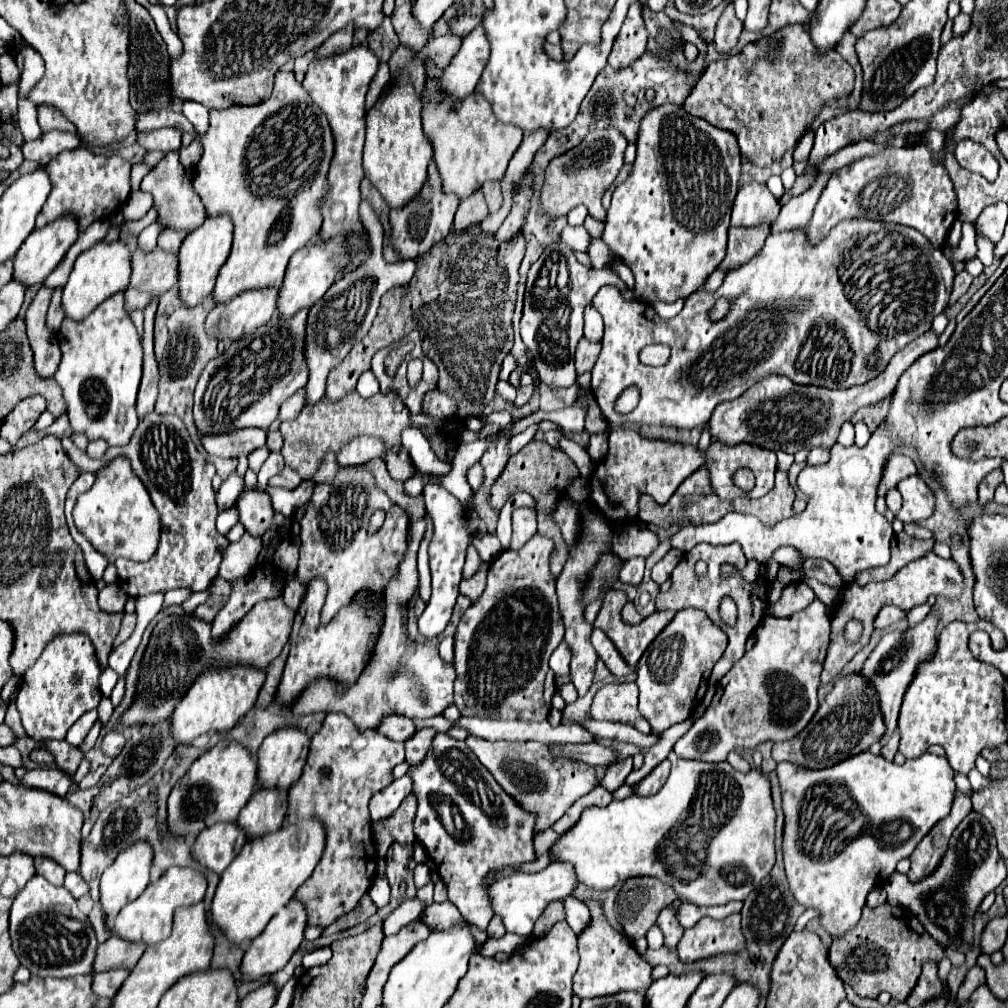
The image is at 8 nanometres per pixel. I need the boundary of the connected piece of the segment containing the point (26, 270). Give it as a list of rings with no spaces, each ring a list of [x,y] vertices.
[[[64,216],[64,218],[48,224],[46,228],[34,230],[24,240],[24,244],[20,246],[20,250],[18,250],[16,258],[14,258],[14,278],[18,282],[22,282],[26,288],[30,288],[30,286],[34,286],[38,282],[44,282],[48,278],[48,274],[56,268],[56,264],[64,258],[68,248],[76,242],[76,238],[78,238],[78,226],[76,226],[72,216]]]

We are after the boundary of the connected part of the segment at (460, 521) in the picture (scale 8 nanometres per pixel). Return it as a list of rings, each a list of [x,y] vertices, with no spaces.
[[[426,484],[424,486],[424,502],[426,502],[426,512],[432,516],[434,520],[434,536],[430,542],[430,572],[432,572],[432,598],[426,604],[424,614],[418,618],[418,632],[424,638],[436,638],[446,624],[450,622],[452,616],[452,608],[458,596],[458,584],[462,580],[462,566],[464,566],[464,556],[466,556],[466,548],[470,544],[472,534],[468,532],[466,524],[464,524],[464,512],[460,508],[460,502],[448,492],[444,490],[440,484]]]

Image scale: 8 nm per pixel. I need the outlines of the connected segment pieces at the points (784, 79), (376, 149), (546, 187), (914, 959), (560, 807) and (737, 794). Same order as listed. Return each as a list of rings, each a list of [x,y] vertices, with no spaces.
[[[790,24],[780,28],[772,36],[764,36],[758,42],[746,44],[744,50],[736,56],[710,62],[702,78],[696,82],[694,90],[686,98],[684,110],[692,116],[710,122],[712,126],[734,132],[740,142],[742,154],[752,164],[770,166],[772,162],[782,160],[784,152],[800,142],[802,134],[812,126],[814,118],[828,102],[848,96],[852,88],[854,88],[852,66],[838,52],[832,52],[822,60],[814,60],[814,46],[810,44],[810,36],[806,36],[806,28],[802,24]]]
[[[398,72],[386,98],[380,98],[366,114],[364,176],[380,190],[390,208],[402,208],[418,196],[428,180],[432,148],[422,132],[422,102],[406,72]]]
[[[606,128],[590,132],[576,148],[554,156],[544,170],[544,184],[540,190],[540,206],[544,214],[556,220],[560,216],[566,216],[576,204],[584,204],[590,216],[604,222],[606,210],[602,208],[602,196],[624,166],[626,144],[628,140],[616,128]]]
[[[882,904],[874,910],[866,906],[862,912],[862,920],[858,922],[858,928],[854,928],[854,932],[848,932],[842,940],[832,940],[828,952],[834,972],[842,982],[850,984],[856,990],[856,994],[864,998],[876,998],[878,992],[890,992],[892,1000],[896,1002],[906,1002],[908,994],[914,990],[922,974],[924,962],[940,962],[944,956],[950,958],[954,966],[960,966],[964,962],[964,954],[954,950],[950,952],[946,946],[936,942],[922,928],[916,916],[896,916],[890,904]]]
[[[468,734],[466,744],[476,754],[476,758],[494,774],[496,782],[510,792],[526,810],[538,814],[536,830],[550,828],[554,820],[558,820],[574,800],[590,792],[594,788],[596,776],[592,766],[566,758],[566,756],[552,756],[546,744],[538,742],[522,742],[522,744],[508,744],[508,742],[488,742],[474,734]]]
[[[670,754],[672,760],[672,770],[670,776],[666,780],[666,784],[660,788],[660,792],[652,794],[652,796],[628,796],[624,800],[612,800],[608,806],[600,808],[600,806],[590,806],[584,808],[578,822],[568,828],[558,842],[554,842],[548,848],[548,854],[552,858],[552,862],[570,862],[574,866],[574,874],[576,880],[580,884],[586,884],[592,890],[610,890],[612,886],[616,886],[618,882],[624,882],[628,878],[636,878],[636,876],[654,876],[660,882],[668,884],[674,888],[674,892],[678,894],[678,898],[692,902],[696,906],[722,906],[728,904],[730,900],[744,900],[758,884],[762,878],[766,878],[774,866],[776,854],[774,854],[774,826],[776,826],[776,812],[772,806],[772,796],[770,796],[770,782],[768,778],[760,772],[760,770],[750,770],[748,774],[742,774],[738,770],[734,770],[728,762],[716,762],[716,764],[708,764],[708,762],[698,762],[698,760],[682,760],[676,758],[676,754]]]

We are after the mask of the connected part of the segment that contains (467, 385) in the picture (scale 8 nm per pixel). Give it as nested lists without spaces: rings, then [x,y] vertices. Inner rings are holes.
[[[478,226],[464,232],[452,230],[452,234],[454,238],[436,244],[432,252],[420,258],[418,270],[410,282],[410,292],[390,288],[382,296],[378,314],[366,338],[354,344],[342,364],[330,372],[326,384],[328,400],[342,400],[354,392],[358,376],[370,370],[372,356],[384,346],[400,342],[412,330],[418,330],[426,356],[438,366],[438,390],[456,402],[458,418],[480,416],[484,404],[494,398],[494,384],[502,360],[512,348],[512,310],[518,266],[526,242],[522,240],[522,234],[518,234],[510,242],[498,244],[494,236],[482,234]]]

